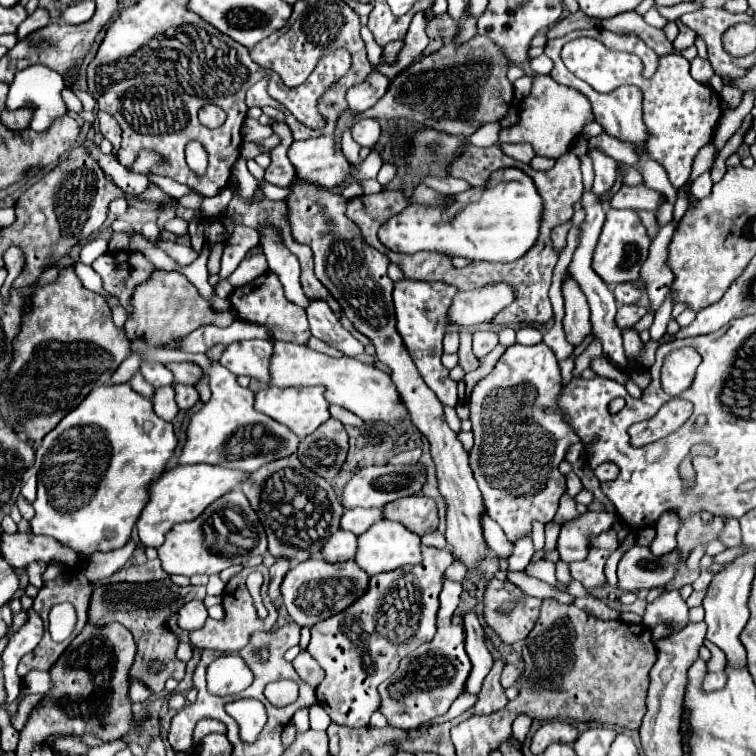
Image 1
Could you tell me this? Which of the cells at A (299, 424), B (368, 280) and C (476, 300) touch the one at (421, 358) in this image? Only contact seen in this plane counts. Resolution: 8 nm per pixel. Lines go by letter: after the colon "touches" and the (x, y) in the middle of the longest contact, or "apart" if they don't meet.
A: apart
B: touches (410, 352)
C: touches (448, 306)

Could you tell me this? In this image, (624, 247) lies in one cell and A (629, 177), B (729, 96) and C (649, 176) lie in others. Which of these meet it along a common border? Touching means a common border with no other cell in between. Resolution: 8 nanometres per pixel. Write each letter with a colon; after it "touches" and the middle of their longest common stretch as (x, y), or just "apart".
A: apart
B: apart
C: apart

